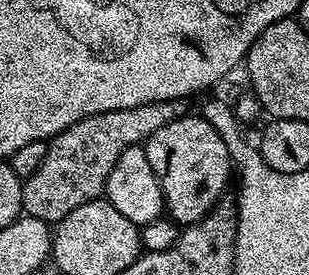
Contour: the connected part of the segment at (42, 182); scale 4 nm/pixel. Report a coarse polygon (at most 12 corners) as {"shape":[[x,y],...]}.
{"shape":[[160,100],[75,122],[24,177],[26,217],[56,222],[105,191],[123,150],[186,115]]}

